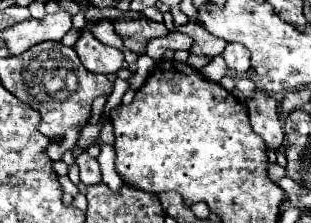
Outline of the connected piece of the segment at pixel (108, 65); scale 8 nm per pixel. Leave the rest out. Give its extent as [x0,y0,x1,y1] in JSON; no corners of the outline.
[75,23,123,73]

